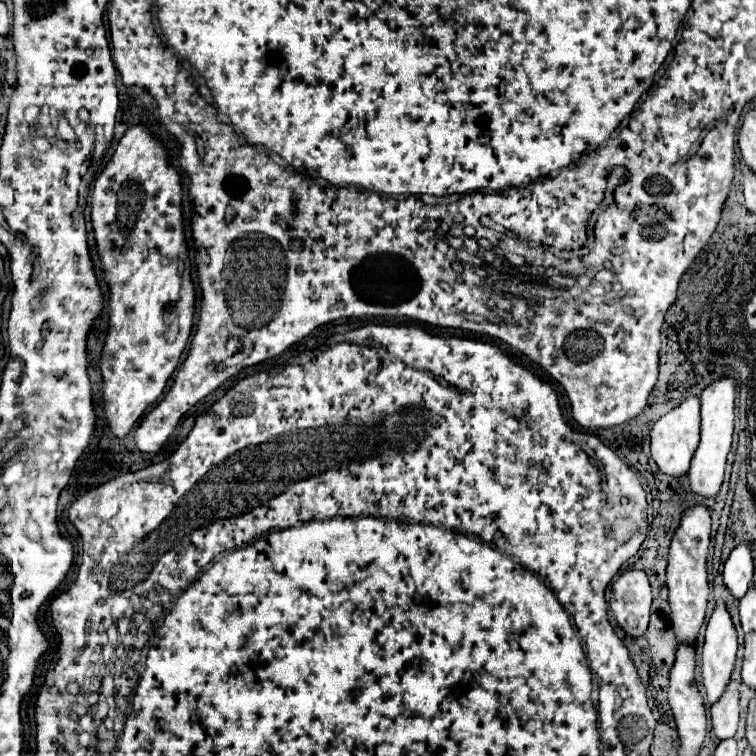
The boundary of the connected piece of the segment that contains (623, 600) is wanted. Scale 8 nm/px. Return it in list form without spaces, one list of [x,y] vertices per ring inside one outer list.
[[[626,570],[612,584],[610,610],[618,626],[628,636],[642,636],[650,620],[652,590],[648,588],[648,578],[642,570]]]

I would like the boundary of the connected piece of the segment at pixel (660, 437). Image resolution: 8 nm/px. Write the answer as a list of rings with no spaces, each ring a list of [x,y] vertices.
[[[698,396],[684,398],[678,408],[670,410],[654,424],[650,436],[652,436],[652,458],[658,464],[660,472],[674,478],[686,476],[690,468],[690,460],[700,442],[700,398]]]

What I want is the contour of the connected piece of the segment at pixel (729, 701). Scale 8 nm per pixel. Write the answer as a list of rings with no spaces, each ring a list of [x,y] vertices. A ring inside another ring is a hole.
[[[730,684],[724,692],[724,696],[710,708],[710,720],[712,720],[712,732],[718,740],[728,740],[736,736],[738,730],[738,690],[736,684]]]

